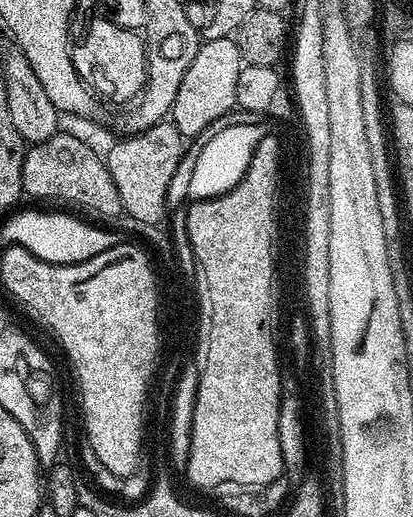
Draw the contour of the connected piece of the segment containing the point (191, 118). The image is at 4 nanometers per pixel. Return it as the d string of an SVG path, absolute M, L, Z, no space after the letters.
M235 37L201 41L194 60L190 60L190 68L186 68L186 76L182 76L182 84L178 84L178 96L174 96L170 115L170 121L178 128L178 132L184 134L185 139L193 139L214 120L237 109L238 72L241 65L240 49Z

